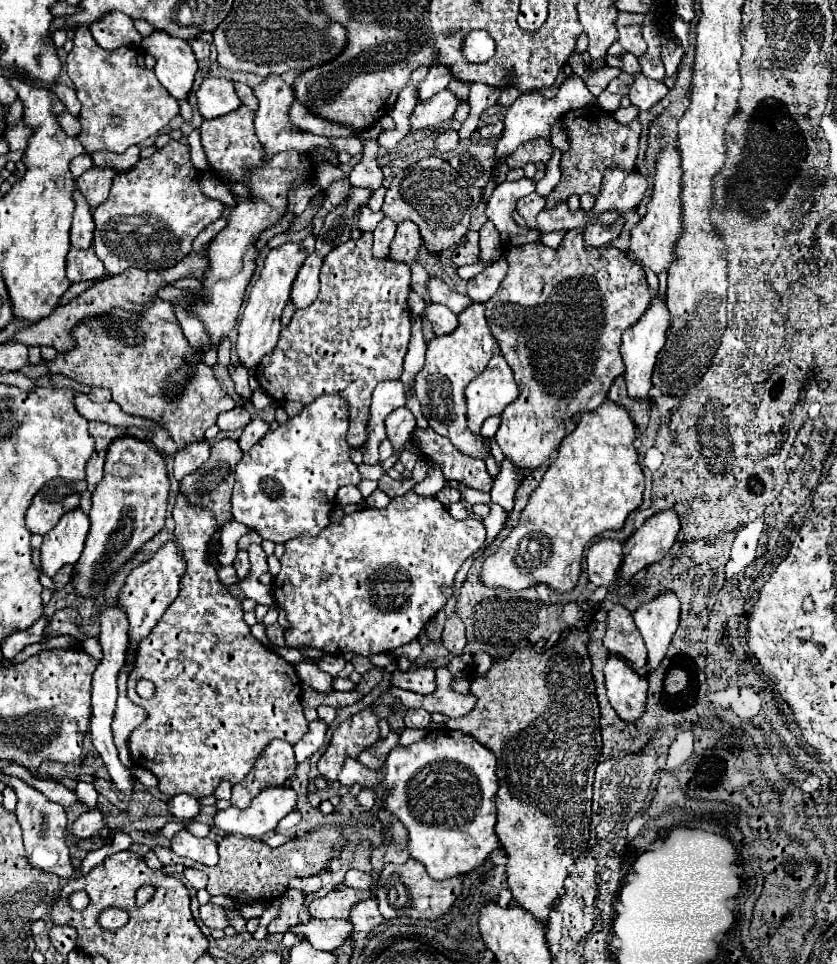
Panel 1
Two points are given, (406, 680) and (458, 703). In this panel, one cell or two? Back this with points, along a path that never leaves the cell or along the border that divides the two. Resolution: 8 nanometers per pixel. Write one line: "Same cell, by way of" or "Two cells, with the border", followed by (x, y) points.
Two cells, with the border (393, 687), (397, 687), (403, 690), (410, 690), (411, 692), (417, 694), (432, 694), (437, 689), (436, 670)

